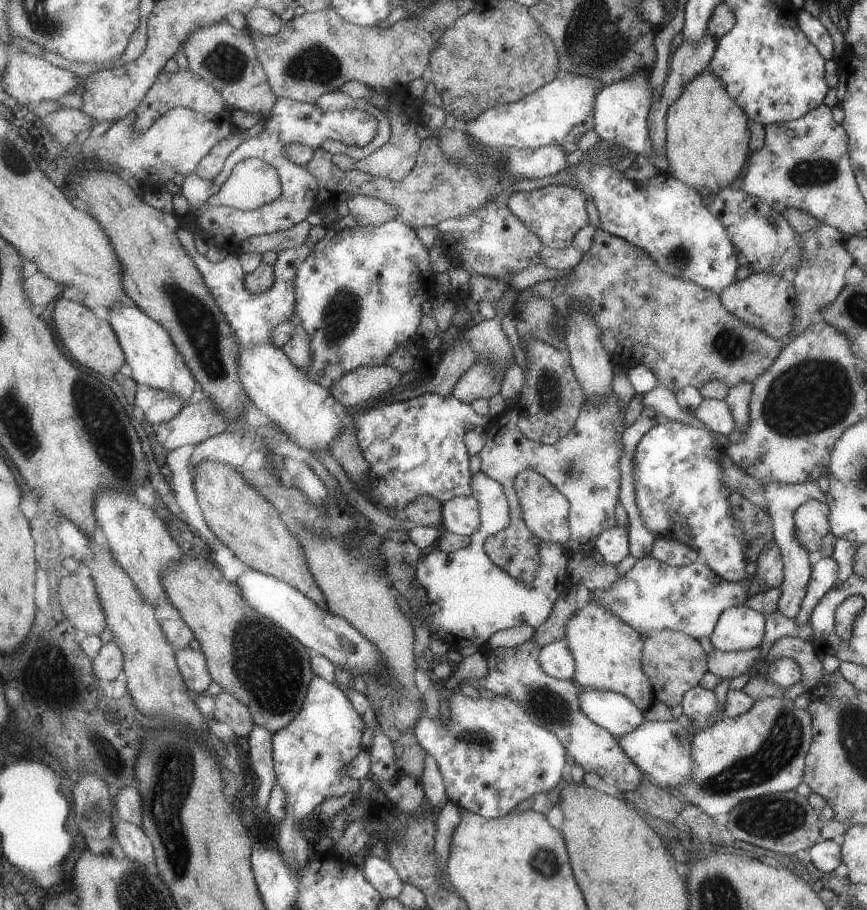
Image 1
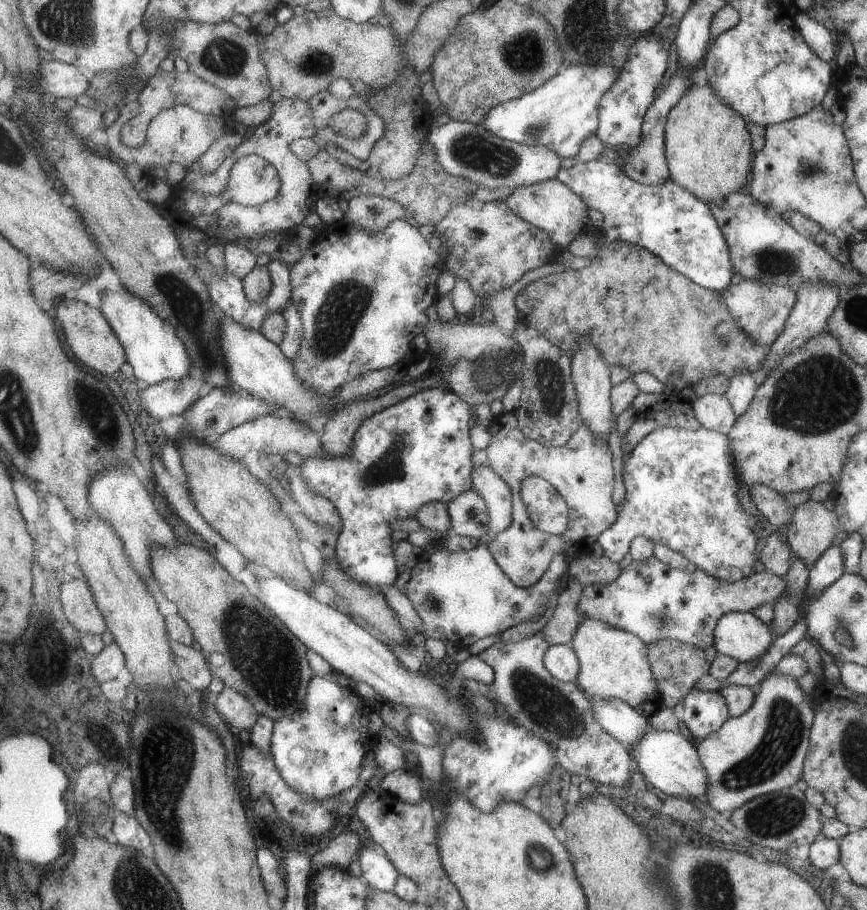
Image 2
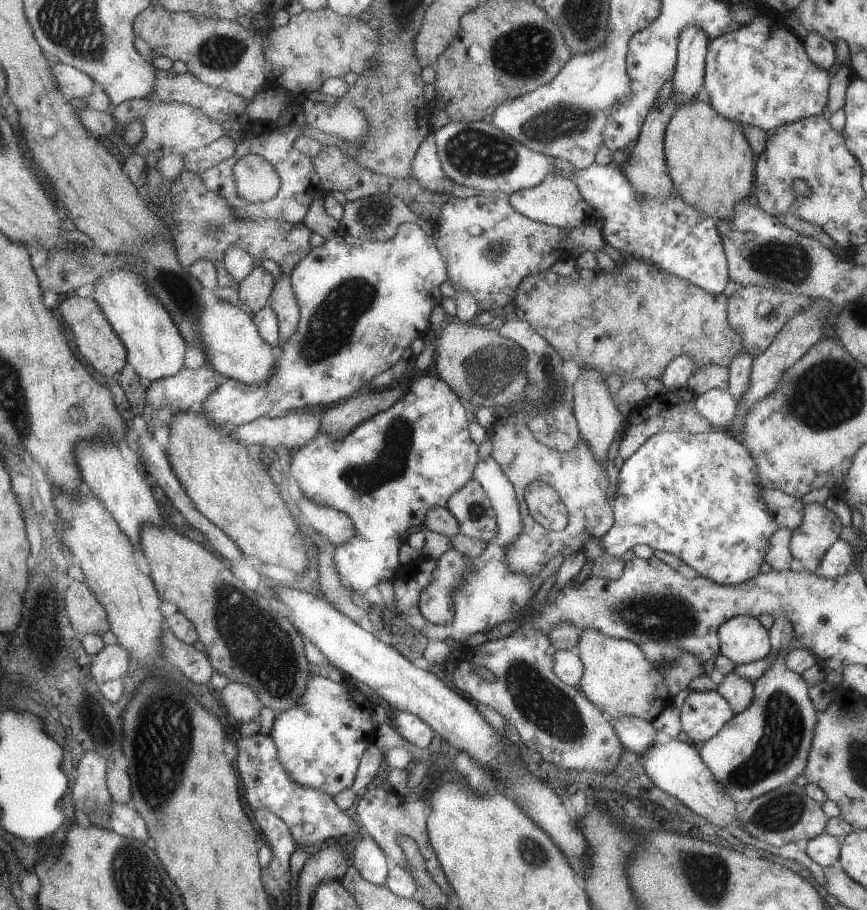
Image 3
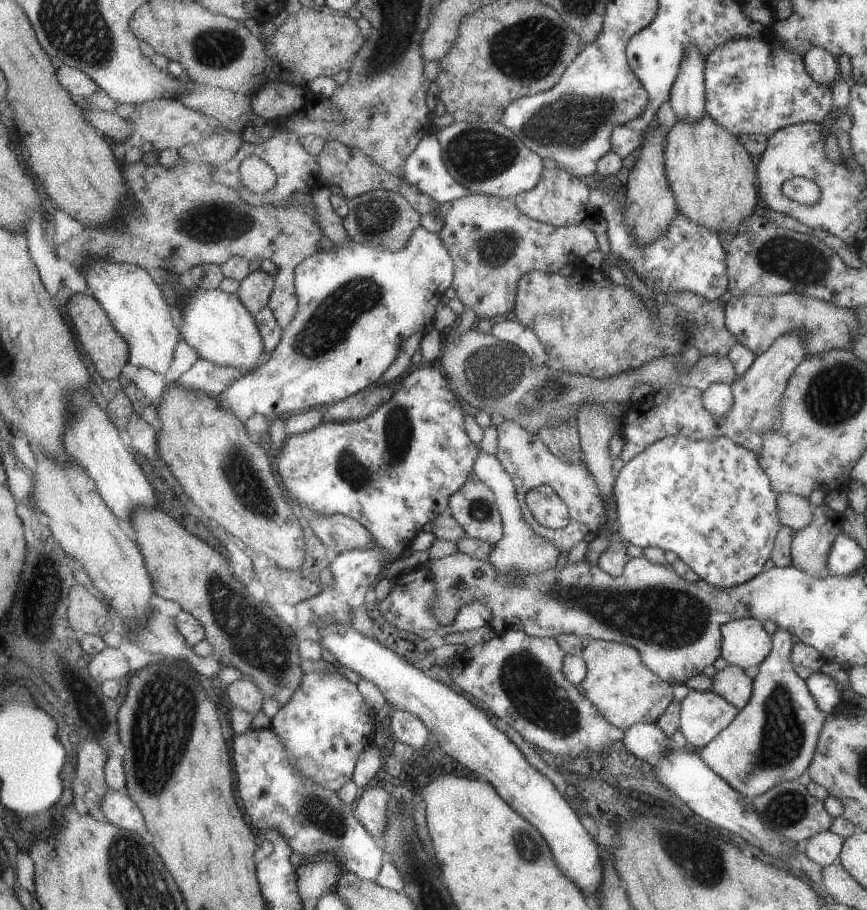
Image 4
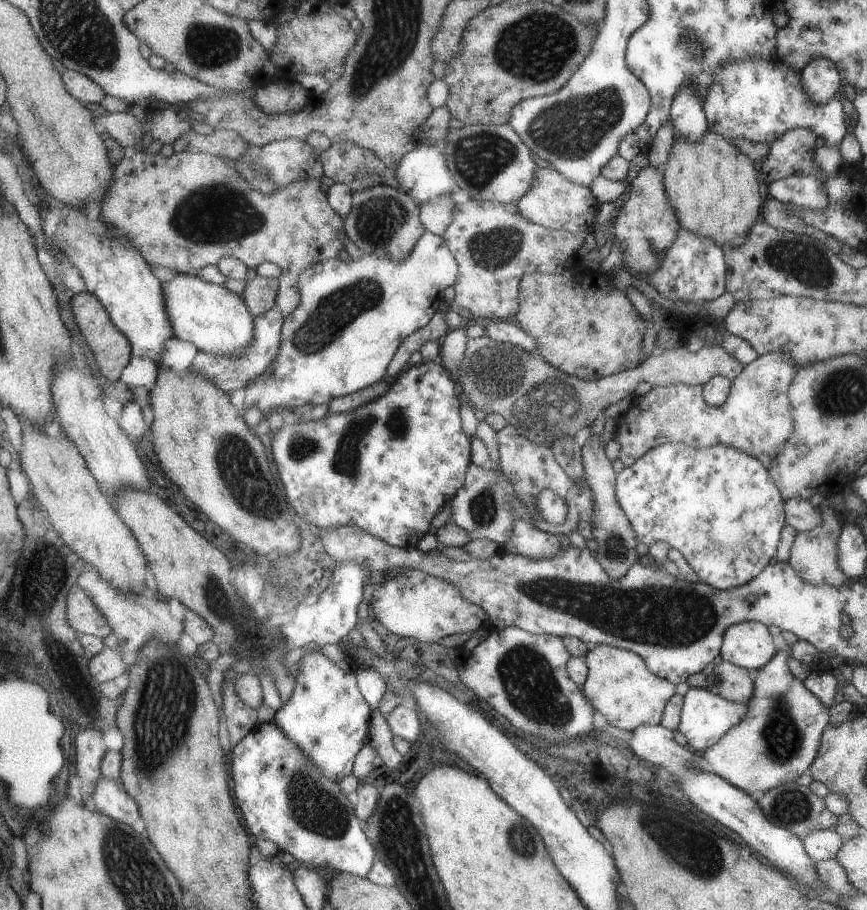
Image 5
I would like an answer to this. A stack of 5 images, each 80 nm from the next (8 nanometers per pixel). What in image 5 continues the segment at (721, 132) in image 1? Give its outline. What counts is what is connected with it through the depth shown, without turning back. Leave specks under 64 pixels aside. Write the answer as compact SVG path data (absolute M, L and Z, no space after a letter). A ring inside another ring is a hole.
M711 128L700 143L690 143L674 136L665 165L664 183L680 226L699 237L713 239L721 248L723 245L743 245L762 209L753 164L732 145L731 140Z

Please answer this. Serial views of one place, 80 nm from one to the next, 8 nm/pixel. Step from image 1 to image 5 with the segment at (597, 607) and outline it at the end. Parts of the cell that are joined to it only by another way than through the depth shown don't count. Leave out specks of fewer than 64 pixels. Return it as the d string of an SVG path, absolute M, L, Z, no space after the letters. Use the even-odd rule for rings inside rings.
M596 645L584 657L590 673L585 681L585 696L596 710L605 716L608 724L617 731L634 732L641 725L661 725L669 701L675 694L675 685L649 670L645 659L629 649Z

